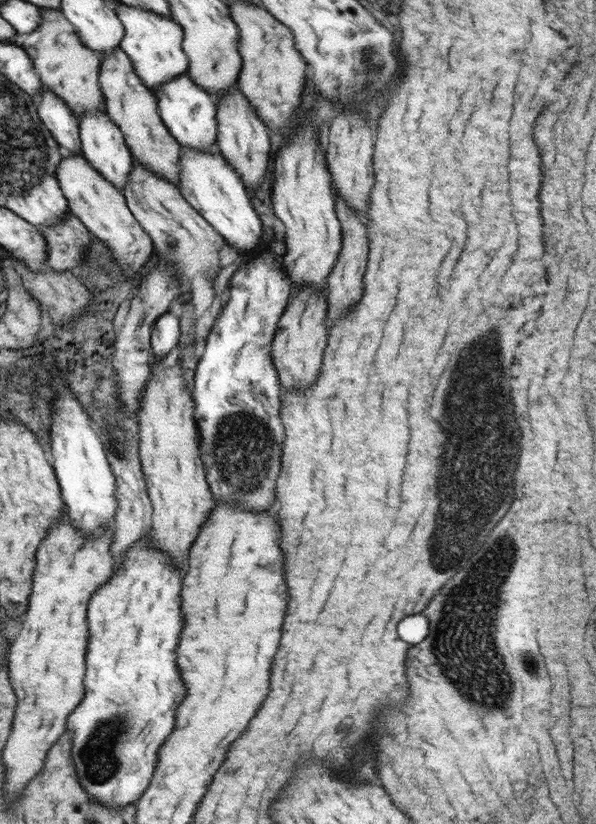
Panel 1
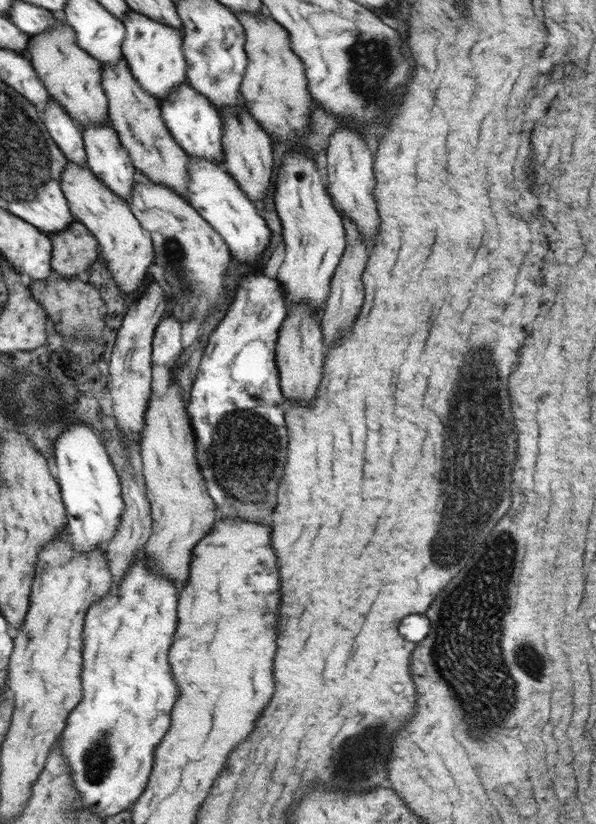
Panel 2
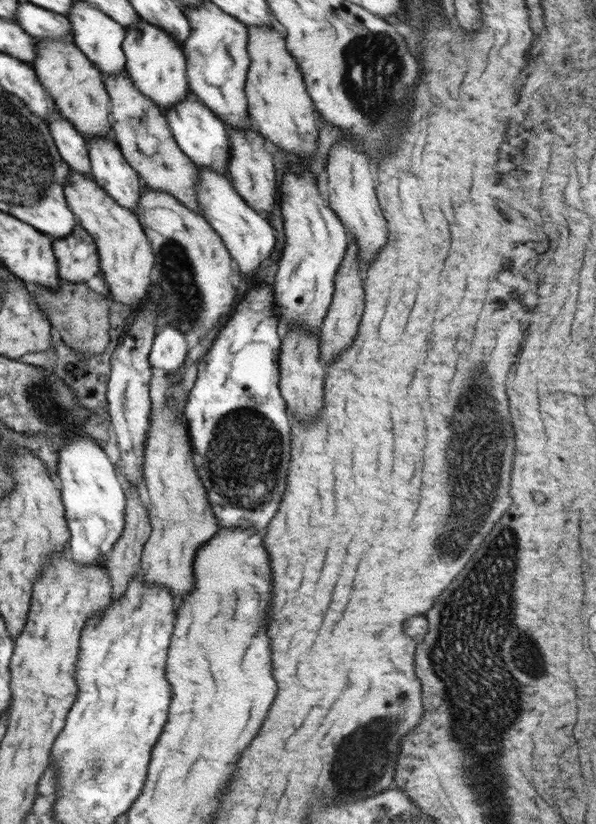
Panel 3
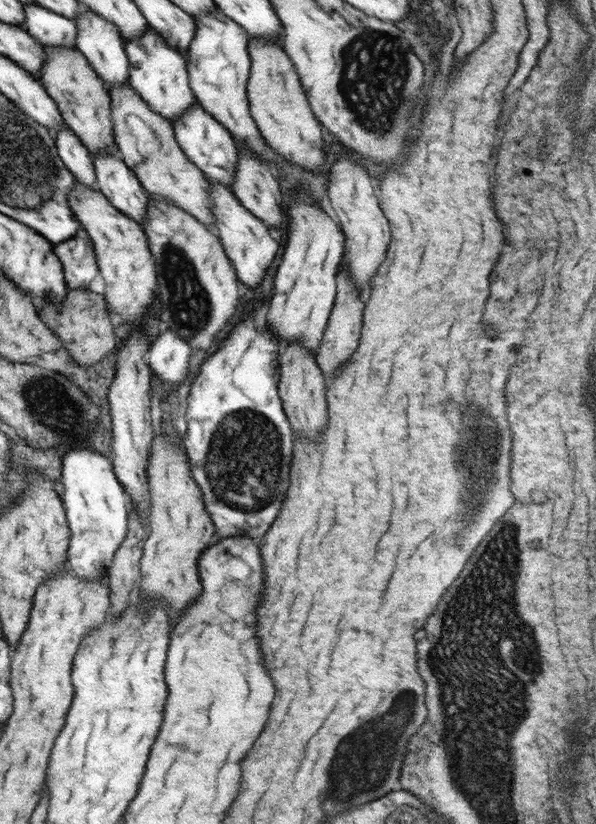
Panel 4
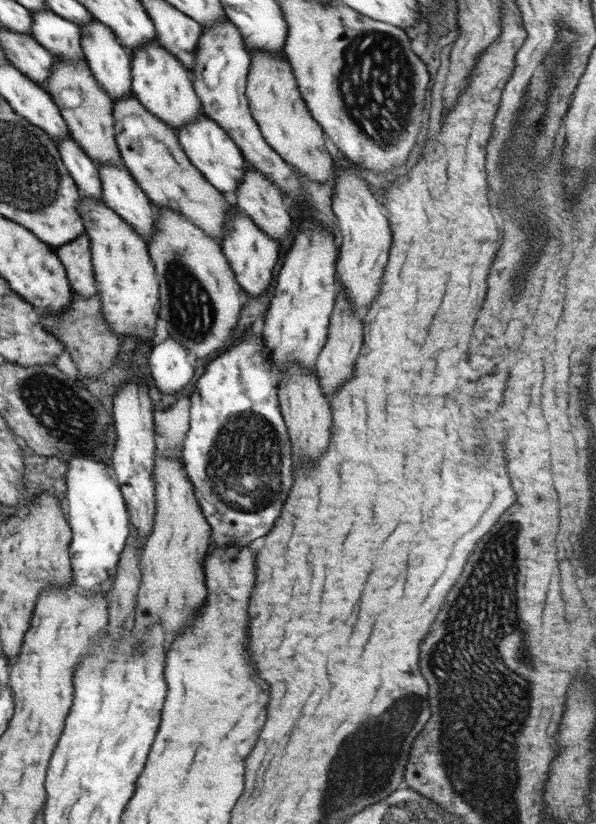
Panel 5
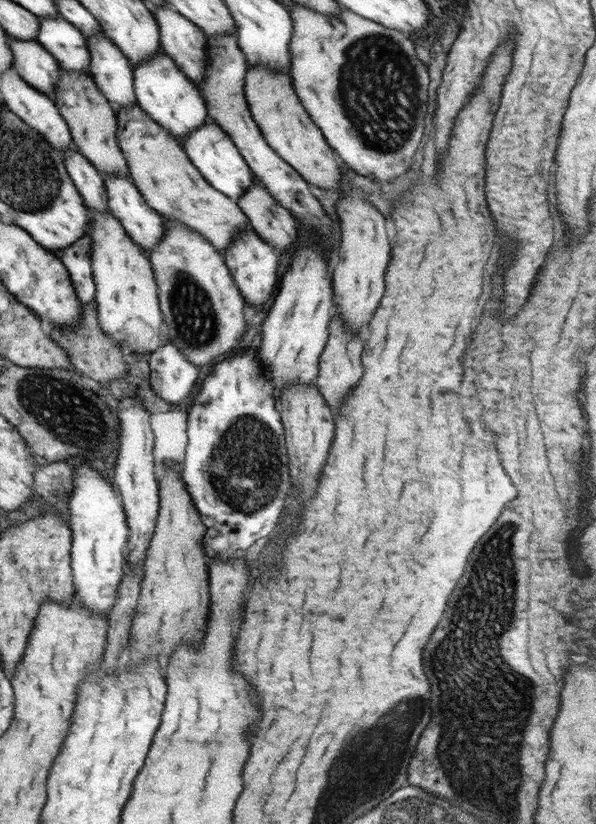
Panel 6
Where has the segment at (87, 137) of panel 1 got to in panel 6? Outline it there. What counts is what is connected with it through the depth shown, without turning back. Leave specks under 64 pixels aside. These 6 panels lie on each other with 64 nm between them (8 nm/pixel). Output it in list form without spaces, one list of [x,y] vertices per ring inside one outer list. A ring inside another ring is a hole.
[[[103,176],[109,212],[124,226],[132,242],[150,250],[164,237],[164,218],[152,210],[129,176]]]

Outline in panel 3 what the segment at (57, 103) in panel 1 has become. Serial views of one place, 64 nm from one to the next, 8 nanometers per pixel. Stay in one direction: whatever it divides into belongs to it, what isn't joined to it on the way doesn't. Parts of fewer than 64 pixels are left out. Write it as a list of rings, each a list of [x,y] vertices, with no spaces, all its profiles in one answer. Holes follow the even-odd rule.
[[[58,109],[54,112],[54,118],[50,118],[47,124],[62,160],[70,166],[71,170],[76,170],[84,176],[93,176],[87,140],[84,136],[60,114]]]

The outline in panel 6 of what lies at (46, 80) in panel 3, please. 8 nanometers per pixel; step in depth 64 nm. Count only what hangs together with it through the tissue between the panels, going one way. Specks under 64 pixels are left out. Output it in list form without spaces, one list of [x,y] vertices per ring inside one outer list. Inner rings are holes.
[[[60,68],[60,80],[56,84],[54,101],[58,104],[59,110],[71,127],[74,146],[103,176],[129,176],[127,158],[124,150],[119,144],[116,114],[110,108],[107,97],[99,90],[91,74],[80,74],[80,72],[68,72]]]

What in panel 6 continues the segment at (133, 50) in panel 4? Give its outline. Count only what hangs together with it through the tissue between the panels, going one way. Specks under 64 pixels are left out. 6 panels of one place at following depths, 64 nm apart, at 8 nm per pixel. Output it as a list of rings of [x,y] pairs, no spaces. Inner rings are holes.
[[[158,52],[152,60],[140,62],[134,68],[134,75],[136,100],[140,108],[180,143],[196,128],[215,123],[215,120],[208,115],[206,100],[199,89],[164,52]]]

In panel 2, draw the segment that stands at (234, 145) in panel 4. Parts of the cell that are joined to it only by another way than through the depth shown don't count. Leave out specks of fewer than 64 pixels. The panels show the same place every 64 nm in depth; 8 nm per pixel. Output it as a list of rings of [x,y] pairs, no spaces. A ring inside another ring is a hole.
[[[188,82],[176,86],[166,100],[161,101],[163,118],[175,141],[186,151],[188,156],[214,163],[223,163],[225,150],[223,146],[224,126],[222,115],[212,106],[206,96],[194,90]]]

